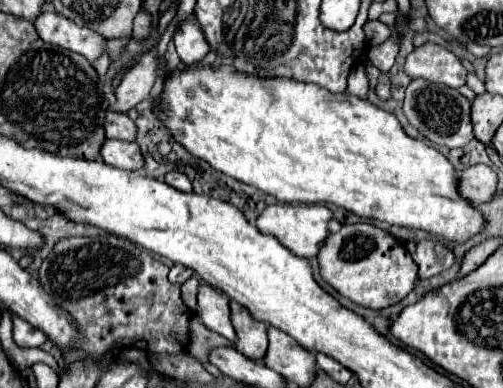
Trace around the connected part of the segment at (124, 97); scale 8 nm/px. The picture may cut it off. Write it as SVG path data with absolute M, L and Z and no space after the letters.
M160 42L150 54L144 54L136 68L132 68L116 88L116 102L110 110L128 112L134 104L150 96L150 90L156 82L156 56L164 56L166 44Z

